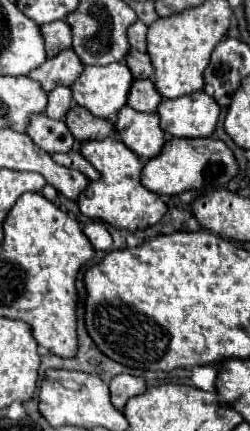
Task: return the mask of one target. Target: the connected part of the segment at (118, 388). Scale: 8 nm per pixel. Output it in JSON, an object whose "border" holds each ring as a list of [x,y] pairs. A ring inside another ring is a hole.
{"border":[[[118,374],[110,380],[110,400],[114,404],[114,408],[122,410],[126,400],[132,396],[138,396],[146,390],[144,378],[140,376],[130,376],[130,374]]]}

